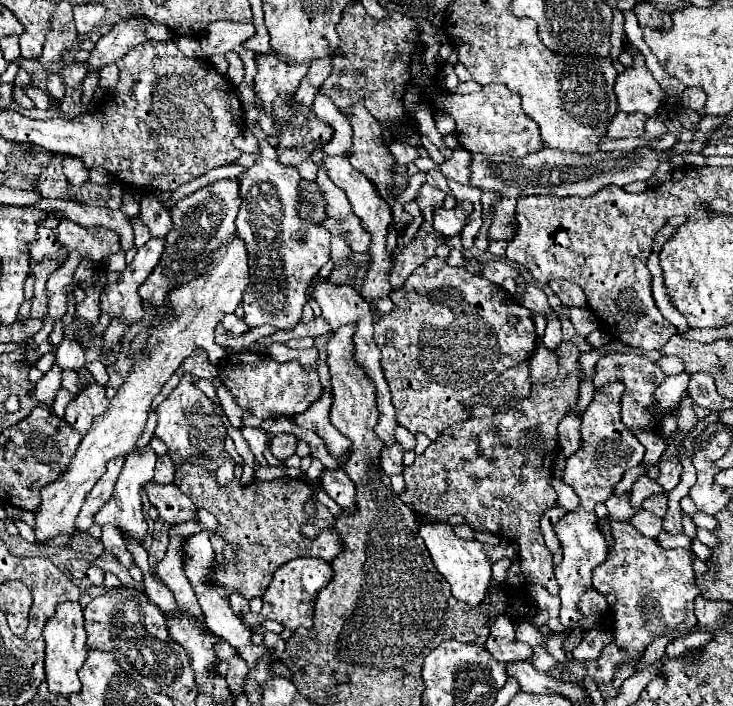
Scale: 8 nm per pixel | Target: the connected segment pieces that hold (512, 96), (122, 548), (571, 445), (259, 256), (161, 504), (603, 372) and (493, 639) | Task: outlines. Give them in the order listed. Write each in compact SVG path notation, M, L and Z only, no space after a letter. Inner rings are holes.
M504 84L482 86L476 94L436 94L434 104L438 110L456 120L456 138L460 146L472 152L536 152L542 148L538 124L524 114L520 96Z
M106 524L102 529L101 540L105 549L113 553L127 569L134 564L132 555L126 549L125 540L117 527Z
M568 414L558 424L558 442L566 456L574 454L580 448L580 418L574 418L572 414Z
M212 22L208 28L206 38L202 38L202 50L204 56L224 54L228 50L234 50L240 54L244 62L244 80L238 88L238 96L244 108L244 120L246 128L258 138L260 142L260 158L252 168L248 168L244 174L240 174L240 214L236 218L236 232L238 238L244 242L248 252L248 270L250 270L250 284L242 300L244 308L244 322L248 326L262 326L270 324L278 330L290 330L298 324L298 318L302 316L302 306L306 304L306 288L316 276L316 272L328 262L330 258L330 230L324 228L322 222L314 222L310 218L304 218L300 208L306 200L306 190L302 188L302 176L296 168L284 166L278 162L278 154L274 146L266 142L266 132L258 124L258 108L254 106L256 94L254 94L254 76L256 76L256 60L254 52L244 50L240 44L254 36L256 29L254 24L238 24L238 22ZM274 220L294 220L294 222L282 222L284 226L278 228L274 238Z
M148 482L144 484L144 492L148 494L148 500L158 508L160 518L170 526L198 520L198 508L186 494L180 494L180 488L176 488L176 484Z
M606 354L604 358L600 358L600 362L596 364L596 376L594 376L594 388L598 390L600 386L612 384L612 382L622 382L626 386L624 394L622 394L622 422L632 430L638 432L640 428L652 430L660 424L660 420L666 416L664 410L660 410L656 406L656 402L652 400L652 394L656 390L656 386L664 380L664 372L648 358L644 356L636 356L636 354Z
M498 614L490 626L490 634L486 640L486 650L500 662L516 662L532 656L530 646L516 646L514 642L514 622L506 614Z

